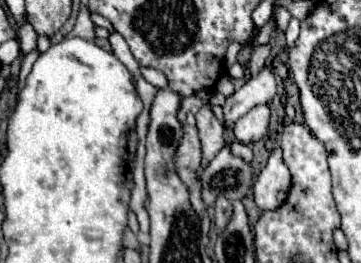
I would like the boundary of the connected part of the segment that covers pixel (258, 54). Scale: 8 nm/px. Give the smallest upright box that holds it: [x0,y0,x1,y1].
[248,44,270,78]

